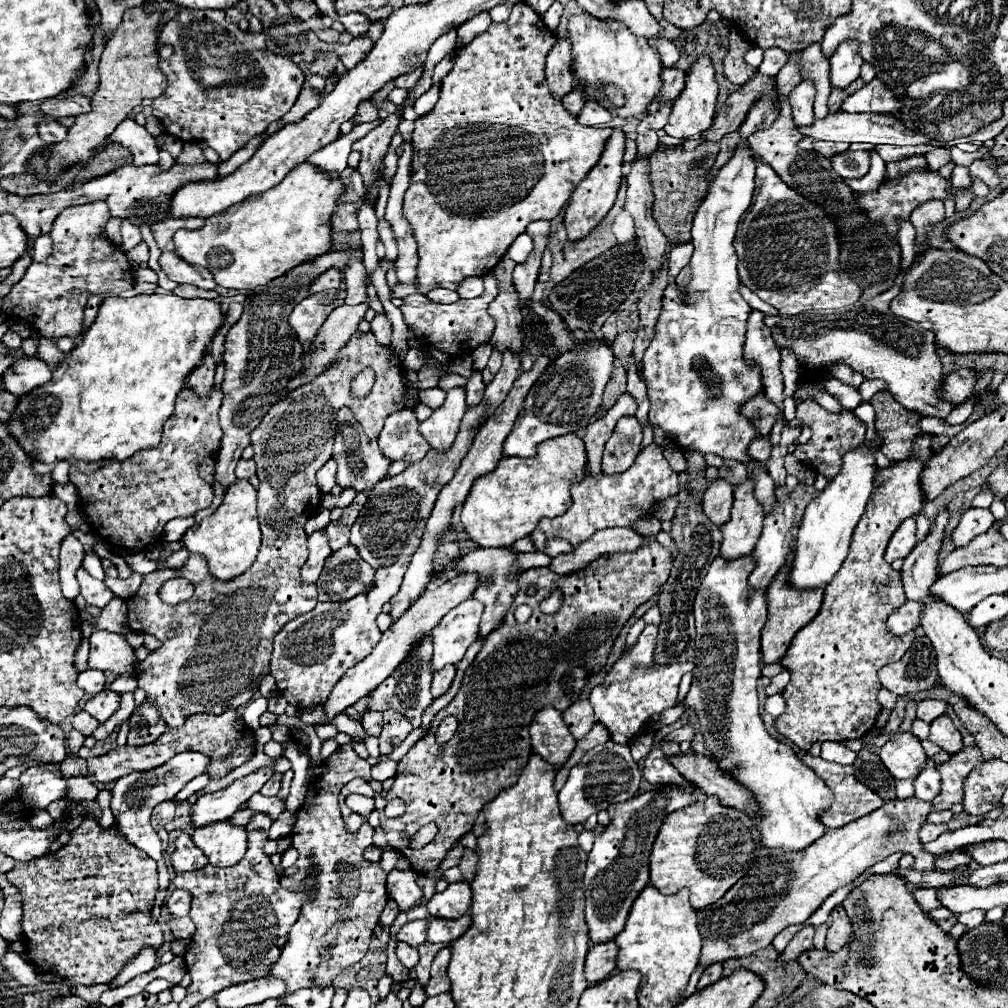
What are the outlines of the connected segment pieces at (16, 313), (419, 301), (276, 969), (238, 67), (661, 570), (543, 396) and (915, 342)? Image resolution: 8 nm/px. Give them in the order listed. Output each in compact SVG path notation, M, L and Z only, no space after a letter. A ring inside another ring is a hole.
M104 201L68 207L62 211L50 231L54 241L52 255L42 263L32 263L24 277L4 297L6 317L28 321L38 335L48 339L72 337L82 333L84 307L92 295L118 295L134 287L132 265L112 241L104 239L110 209ZM76 319L76 323L72 321Z
M494 275L484 277L484 293L474 297L474 299L458 299L456 303L444 305L444 303L434 303L426 295L408 295L400 307L406 325L416 333L416 337L424 339L430 347L446 353L450 359L456 359L460 355L472 353L478 345L488 343L494 331L494 319L488 315L486 307L494 299L498 287Z
M350 743L340 745L336 753L324 759L324 765L328 767L328 771L324 771L308 783L306 801L298 809L296 823L292 827L292 845L300 853L296 861L298 871L290 877L280 879L282 887L298 889L308 875L310 855L314 855L314 861L320 867L318 893L312 901L308 901L302 907L300 919L292 927L288 943L270 973L272 977L284 979L288 983L288 993L300 987L330 985L332 979L344 967L358 963L368 951L374 927L388 901L384 871L378 863L370 863L364 859L364 849L372 845L374 829L364 825L358 831L350 833L344 827L344 819L340 815L338 805L340 789L348 781L360 777L366 783L370 783L370 787L376 793L382 791L382 783L370 777L368 761L360 759Z
M180 9L180 13L160 31L160 43L170 43L174 55L160 59L160 69L168 79L168 87L152 101L152 115L164 125L166 133L182 141L206 141L222 161L246 147L246 143L256 135L262 135L272 121L282 119L298 99L304 85L304 73L300 67L296 67L288 57L272 55L272 51L266 49L264 33L240 31L238 25L224 19L224 11Z
M644 537L644 543L636 551L602 555L572 575L560 577L552 573L548 567L540 567L536 571L526 571L524 575L520 575L518 593L504 623L486 637L484 647L480 649L472 665L466 669L458 695L452 699L452 703L446 709L442 709L436 715L426 737L422 737L398 763L396 781L394 787L388 791L388 795L402 799L406 803L406 811L396 819L380 817L380 827L384 829L390 847L398 849L410 861L414 871L418 871L420 875L434 875L440 863L444 861L446 853L452 849L452 845L458 843L468 831L472 831L482 807L492 799L496 799L500 791L516 783L516 779L520 777L522 769L526 767L532 755L528 727L536 711L544 707L554 707L560 713L564 713L580 697L588 677L600 673L600 669L606 665L610 649L616 637L620 635L622 627L626 625L626 621L634 615L634 611L642 603L646 603L650 597L654 597L660 591L660 587L670 577L670 569L672 569L672 553L666 547L662 547L656 541L656 537ZM530 583L538 585L538 593L534 597L526 595L526 587ZM554 591L562 591L562 605L556 613L544 615L538 605ZM522 603L528 603L534 611L524 625L516 623L514 619L514 609ZM448 715L458 719L458 729L448 743L438 745L436 729ZM426 823L436 823L438 835L434 837L434 841L430 841L426 847L418 851L410 849L408 847L410 837Z
M582 343L576 351L564 353L556 363L552 363L544 375L530 389L524 407L514 423L512 433L504 441L504 455L508 457L534 457L536 447L558 435L576 433L586 427L590 417L596 415L604 387L610 379L610 371L614 367L614 355L608 345L590 345Z
M894 283L886 293L872 299L858 299L854 305L842 307L840 311L810 311L792 317L768 315L764 323L772 329L776 345L792 349L802 365L828 367L844 361L866 379L884 379L890 385L892 397L908 411L916 411L922 417L946 419L954 405L940 399L936 393L942 389L944 373L934 347L934 333L890 311L890 301L900 291L902 283Z

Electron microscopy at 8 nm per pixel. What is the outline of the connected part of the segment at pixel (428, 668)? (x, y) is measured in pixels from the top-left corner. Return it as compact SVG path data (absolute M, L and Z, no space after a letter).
M426 635L420 639L408 657L396 667L396 671L372 693L372 699L368 701L368 711L388 711L394 709L396 713L404 715L412 727L420 727L422 713L432 705L434 697L430 693L430 681L432 681L432 635Z

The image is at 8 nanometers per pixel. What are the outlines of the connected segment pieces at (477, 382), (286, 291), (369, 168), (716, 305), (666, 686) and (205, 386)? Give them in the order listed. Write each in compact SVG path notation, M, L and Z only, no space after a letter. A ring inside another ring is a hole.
M474 371L472 377L468 379L468 385L466 385L466 405L468 405L468 407L478 405L478 403L482 401L484 389L486 389L486 385L482 383L482 375Z
M332 249L328 255L322 255L320 259L314 259L312 263L304 263L288 271L286 275L274 279L262 289L262 293L258 293L258 289L248 293L248 299L244 303L244 313L240 321L228 331L224 343L226 373L222 383L224 399L220 407L220 423L224 435L216 461L216 479L224 487L236 481L234 469L242 451L250 445L250 433L258 427L258 423L268 413L268 409L276 401L280 401L288 377L296 367L300 367L300 357L304 357L302 343L288 327L288 315L292 313L292 307L308 297L308 287L314 281L314 277L318 277L330 267L342 269L348 255L350 249L346 251Z
M408 97L404 99L404 103L392 113L388 115L376 129L372 129L364 139L356 141L352 145L354 151L360 153L360 163L358 163L358 173L364 179L364 187L366 187L366 195L364 201L376 201L378 199L378 177L380 177L380 167L382 161L388 153L390 141L402 121L404 115L404 107L406 107Z
M740 145L736 153L728 159L728 163L720 167L716 177L712 179L708 193L694 215L692 259L688 267L684 267L684 271L680 271L680 275L672 279L672 283L668 283L662 299L662 313L656 323L656 335L642 359L644 365L642 377L646 381L648 397L650 397L650 423L662 427L684 449L714 453L722 459L740 459L746 465L750 463L750 455L746 453L748 443L758 435L752 423L740 415L740 407L750 397L760 393L762 377L758 373L758 367L750 367L744 359L744 327L746 327L748 311L752 309L738 291L740 287L740 279L736 271L738 257L732 243L736 237L738 221L752 203L752 195L756 189L754 171L756 171L756 161L752 149L748 145ZM706 367L712 371L710 381L706 381L700 375L702 369Z
M646 625L646 631L640 635L636 647L630 653L622 653L622 657L616 661L616 665L610 671L610 687L600 685L594 687L594 693L590 693L590 703L594 707L596 719L606 725L610 731L610 739L620 745L628 745L632 737L648 725L650 717L658 711L674 707L676 695L678 695L678 683L686 671L692 671L690 663L672 663L658 667L652 659L654 645L656 645L658 627Z
M208 353L204 357L204 363L196 371L192 371L192 375L188 377L186 387L200 397L208 397L214 387L214 371L216 371L216 365L212 361L212 355Z

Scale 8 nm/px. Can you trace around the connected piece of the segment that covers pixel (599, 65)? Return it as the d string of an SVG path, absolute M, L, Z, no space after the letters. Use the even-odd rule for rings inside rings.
M580 13L568 19L568 39L572 49L570 69L576 81L586 89L586 95L590 99L604 105L612 115L626 119L646 113L654 95L660 91L662 63L656 49L644 37L632 35L628 27L624 27L624 23L620 21L612 19L602 21L588 13ZM602 83L620 87L624 93L624 101L620 105L614 105L600 89Z

